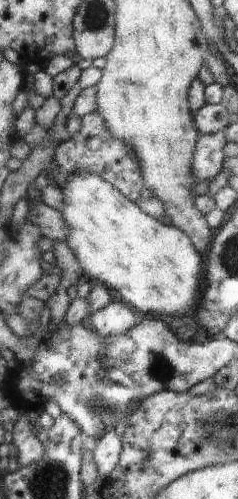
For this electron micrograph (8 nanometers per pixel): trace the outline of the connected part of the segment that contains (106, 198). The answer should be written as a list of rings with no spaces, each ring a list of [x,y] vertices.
[[[80,172],[72,176],[72,182],[64,188],[65,203],[61,212],[70,226],[68,244],[72,246],[76,258],[80,260],[86,278],[94,283],[106,283],[120,292],[143,316],[164,316],[164,314],[184,314],[188,310],[197,310],[202,294],[202,256],[194,240],[179,227],[164,224],[161,220],[146,214],[136,201],[120,192],[112,182],[104,180],[94,172]]]

